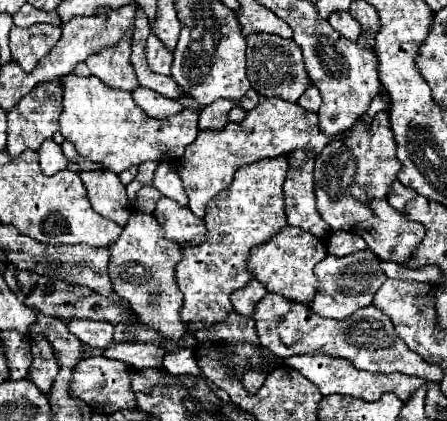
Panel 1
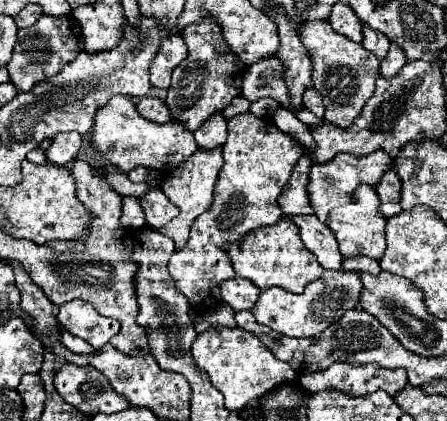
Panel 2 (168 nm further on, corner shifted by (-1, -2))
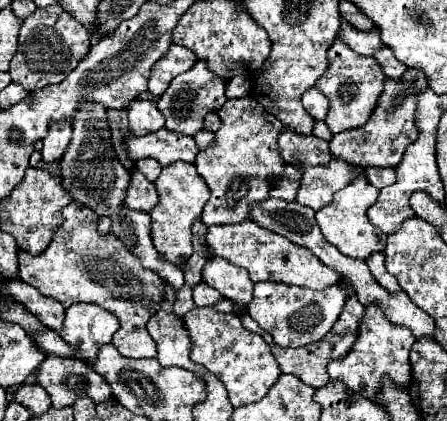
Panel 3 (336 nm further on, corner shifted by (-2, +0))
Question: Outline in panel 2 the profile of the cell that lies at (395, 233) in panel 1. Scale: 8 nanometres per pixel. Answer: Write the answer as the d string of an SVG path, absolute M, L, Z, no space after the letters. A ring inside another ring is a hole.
M359 187L359 191L355 191L355 199L349 205L335 207L335 211L331 211L331 223L327 225L335 233L343 257L351 257L359 253L377 261L383 257L387 219L379 213L379 199L373 187Z

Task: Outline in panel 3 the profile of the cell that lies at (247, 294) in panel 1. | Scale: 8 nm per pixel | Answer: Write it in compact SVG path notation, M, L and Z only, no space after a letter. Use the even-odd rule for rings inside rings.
M212 257L212 261L206 261L202 269L202 281L220 293L224 293L226 299L238 305L248 305L252 299L252 287L248 273L220 257Z

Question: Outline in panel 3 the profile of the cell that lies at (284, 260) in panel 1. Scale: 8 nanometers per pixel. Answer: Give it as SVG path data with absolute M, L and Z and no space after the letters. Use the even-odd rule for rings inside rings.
M254 221L212 225L206 233L206 245L212 249L214 255L230 261L232 265L244 267L254 283L276 281L308 289L326 289L330 285L336 285L340 279L340 275L336 275L334 269L328 269L308 249L300 249L300 245L292 245L286 237L268 233L268 229L260 229L260 225L256 225Z

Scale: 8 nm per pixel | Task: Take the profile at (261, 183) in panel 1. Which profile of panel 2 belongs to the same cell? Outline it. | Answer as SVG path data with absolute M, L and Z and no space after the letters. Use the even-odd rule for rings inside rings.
M241 113L231 117L227 125L229 137L223 145L225 165L215 183L213 205L195 219L187 245L177 249L167 263L175 287L189 299L199 315L209 313L223 303L219 287L223 281L235 277L225 245L239 243L249 231L263 225L275 225L283 217L277 199L289 181L293 165L303 155L299 143L279 131L275 123L271 123L271 117L261 119L253 113Z

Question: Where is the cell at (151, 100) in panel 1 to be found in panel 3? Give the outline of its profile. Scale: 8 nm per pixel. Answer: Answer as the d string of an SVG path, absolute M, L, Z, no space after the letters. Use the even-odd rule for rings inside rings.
M136 99L132 105L128 105L128 121L136 137L156 133L164 127L164 115L156 109L156 103L144 99Z

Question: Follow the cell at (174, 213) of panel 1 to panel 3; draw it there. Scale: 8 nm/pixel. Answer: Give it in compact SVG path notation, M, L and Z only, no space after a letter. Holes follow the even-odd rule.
M134 169L130 175L130 185L124 203L134 211L144 211L144 213L150 213L152 205L156 205L154 183L150 183L138 169Z

